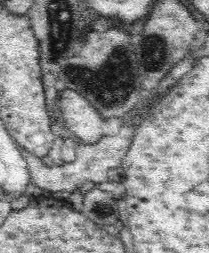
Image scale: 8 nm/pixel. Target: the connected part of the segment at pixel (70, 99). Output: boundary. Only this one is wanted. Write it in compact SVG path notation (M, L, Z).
M61 89L58 94L61 120L84 143L94 143L104 135L107 119L101 118L95 109L74 90Z

